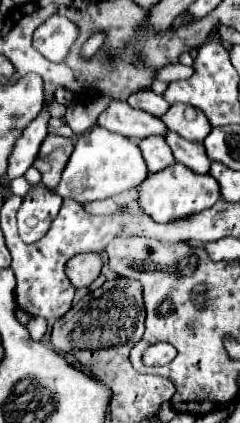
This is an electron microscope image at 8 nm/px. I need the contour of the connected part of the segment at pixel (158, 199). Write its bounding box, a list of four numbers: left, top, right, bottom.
[138,163,220,223]

